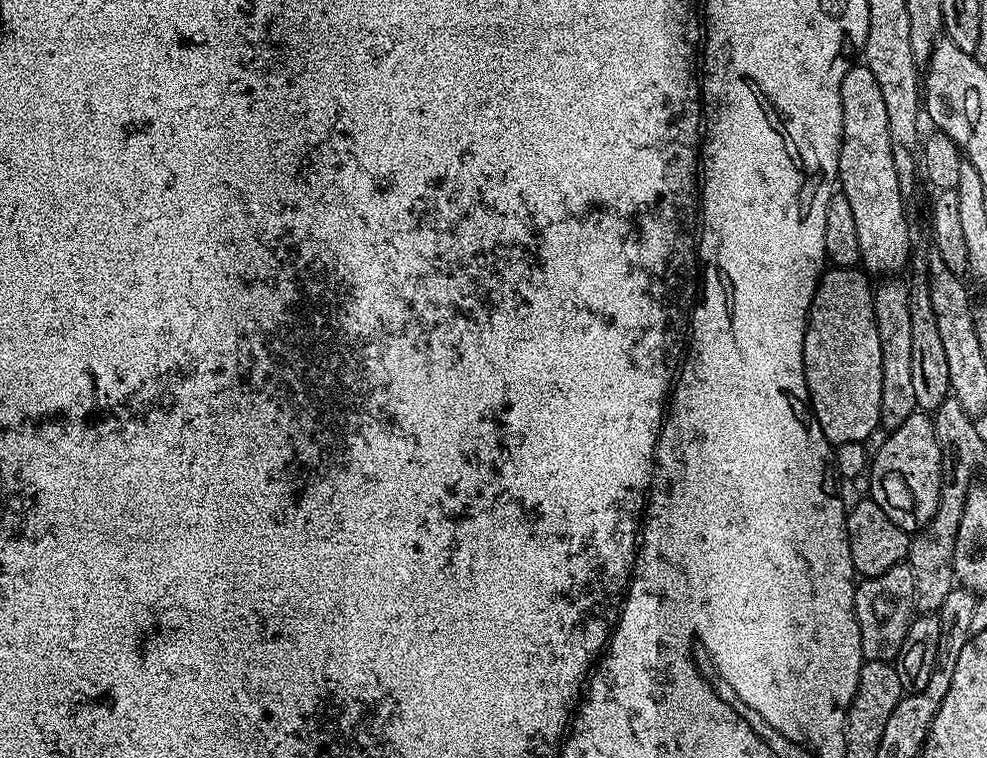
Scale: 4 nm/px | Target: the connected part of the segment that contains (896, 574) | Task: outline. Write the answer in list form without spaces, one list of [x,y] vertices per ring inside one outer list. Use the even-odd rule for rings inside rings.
[[[907,563],[895,564],[893,568],[886,570],[886,574],[861,579],[856,585],[854,606],[865,660],[895,661],[900,655],[902,642],[906,642],[906,634],[917,615],[912,569]]]

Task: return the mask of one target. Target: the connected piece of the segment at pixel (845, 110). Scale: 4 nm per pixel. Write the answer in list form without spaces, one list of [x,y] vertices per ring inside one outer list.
[[[863,62],[853,66],[846,78],[842,78],[840,97],[842,142],[838,188],[844,193],[846,202],[850,202],[850,210],[854,214],[860,264],[869,273],[877,272],[880,278],[888,278],[909,267],[913,252],[908,212],[904,209],[906,196],[898,186],[894,153],[890,150],[890,122],[886,122],[886,102],[882,99],[882,90],[874,74],[870,74],[868,65]]]

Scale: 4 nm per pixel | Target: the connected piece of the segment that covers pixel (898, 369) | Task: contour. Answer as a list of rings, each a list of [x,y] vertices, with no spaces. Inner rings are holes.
[[[888,278],[875,285],[872,293],[878,342],[882,342],[882,406],[880,414],[889,429],[897,428],[912,412],[917,411],[913,381],[913,340],[910,331],[910,302],[907,283]]]

